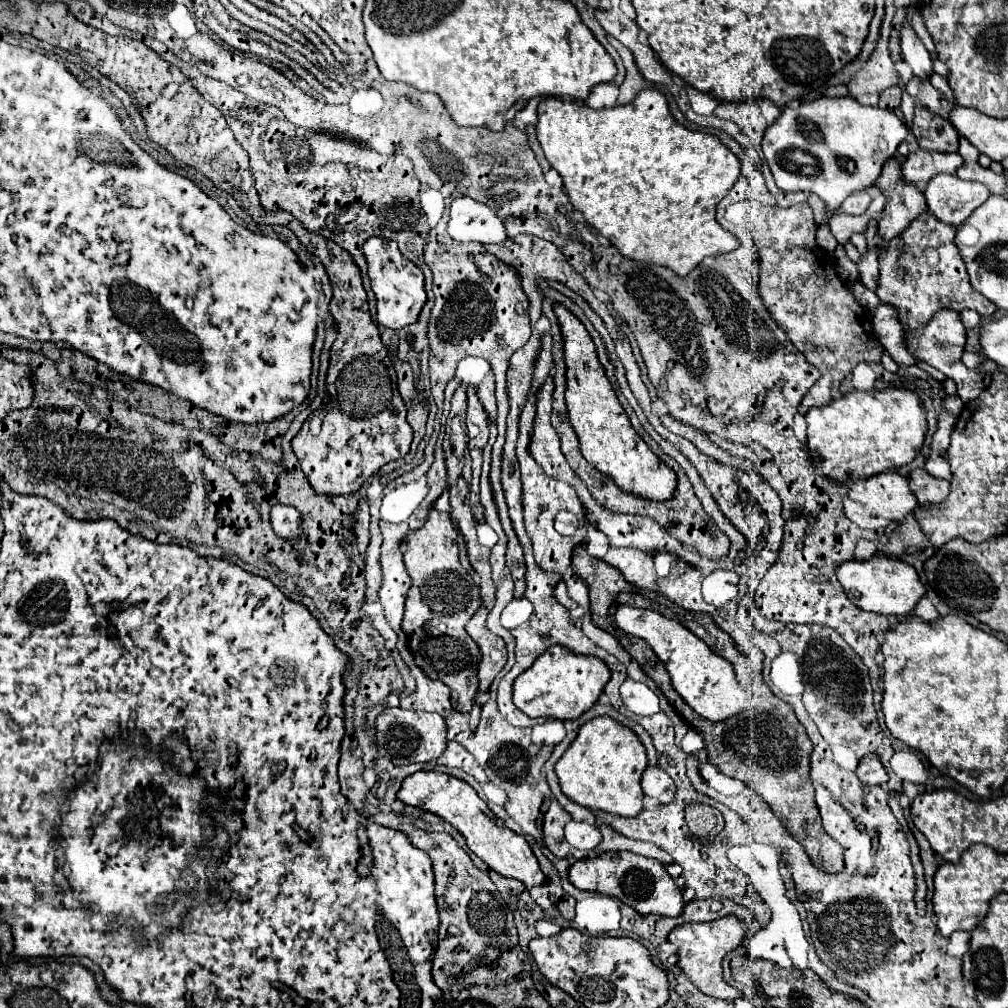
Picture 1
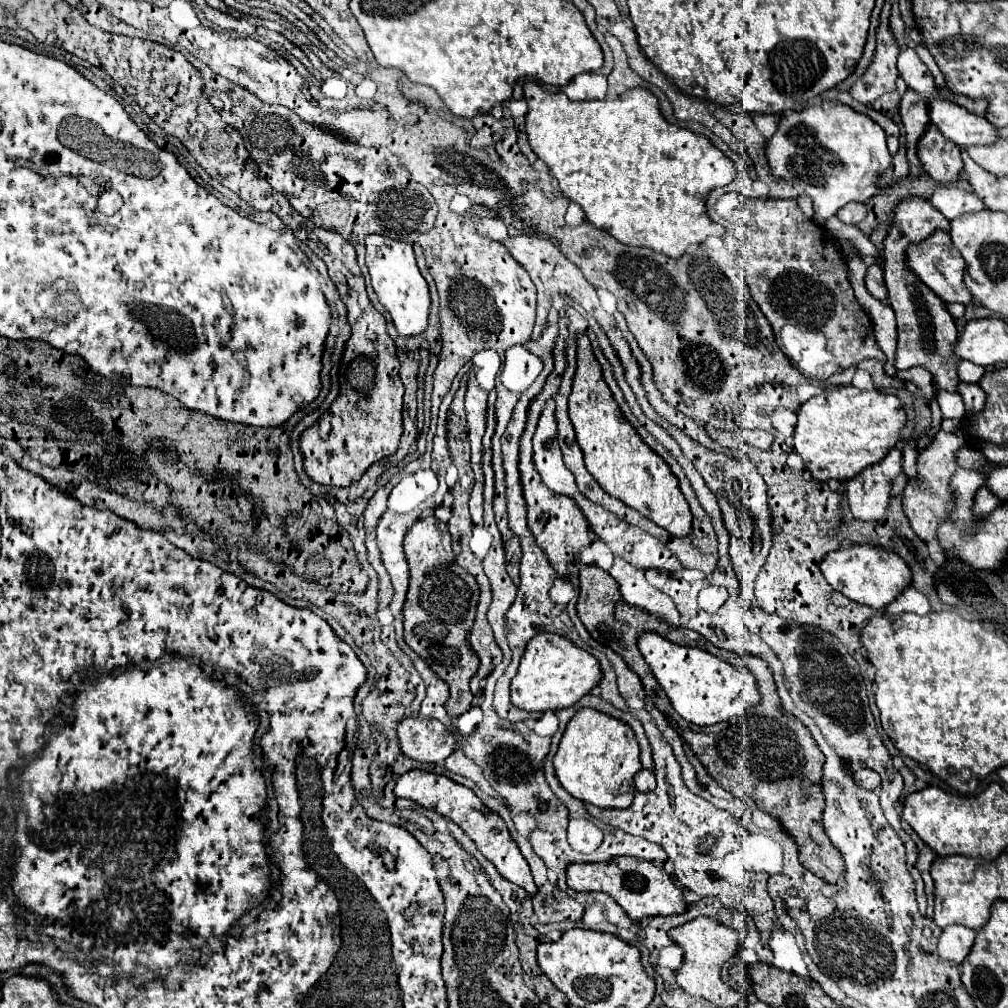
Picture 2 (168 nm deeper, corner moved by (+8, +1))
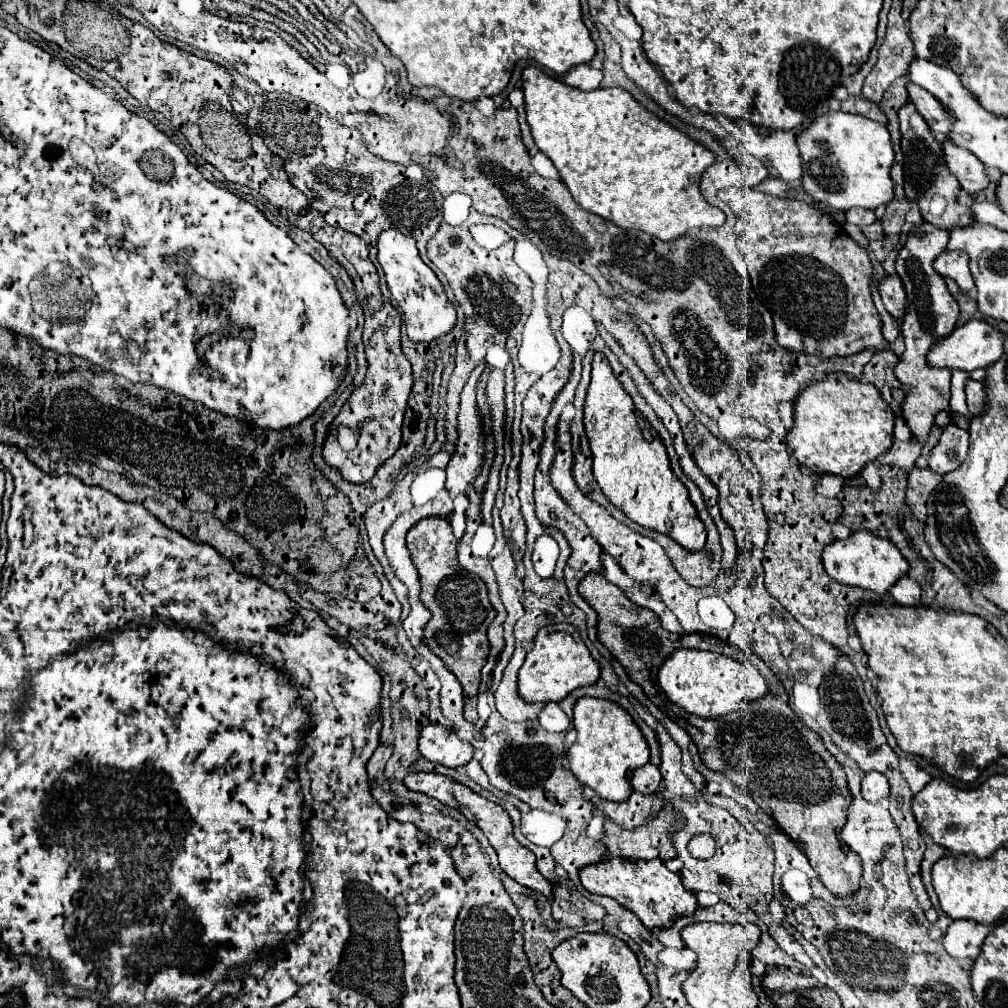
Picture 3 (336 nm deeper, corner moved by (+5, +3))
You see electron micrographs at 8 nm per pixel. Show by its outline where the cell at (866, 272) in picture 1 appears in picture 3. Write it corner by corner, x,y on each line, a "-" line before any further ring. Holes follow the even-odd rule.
894,275
894,277
886,277
882,283
880,283
880,287
878,287
878,293
880,293
880,297
882,297
882,301
884,301
884,307
886,307
886,311
894,317
894,319
902,319
904,317
904,313
906,313
906,293
904,293
904,289
902,289
902,281

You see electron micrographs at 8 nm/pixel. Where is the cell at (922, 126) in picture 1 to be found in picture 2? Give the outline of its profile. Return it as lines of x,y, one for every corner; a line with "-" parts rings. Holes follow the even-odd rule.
933,123
927,125
925,133
919,139
917,157
925,173
929,173
939,183
957,181
963,169
959,147
953,141
947,141
947,137
943,137
943,133
939,133

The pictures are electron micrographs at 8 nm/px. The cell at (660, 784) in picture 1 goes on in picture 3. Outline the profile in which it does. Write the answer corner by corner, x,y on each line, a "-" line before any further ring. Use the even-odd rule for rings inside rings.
646,763
642,767
638,767
632,777
630,777
630,785
634,791
642,793
642,795
650,795
650,793
656,793
660,789
660,781
662,781
662,775
660,775
660,769
652,763

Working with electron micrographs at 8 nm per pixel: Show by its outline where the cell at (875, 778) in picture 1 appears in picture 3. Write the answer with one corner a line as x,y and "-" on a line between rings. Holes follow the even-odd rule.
872,771
864,777
862,781
862,795
870,801
870,803
878,803
880,799
888,799
890,795
890,785
888,785
888,779
878,773
878,771

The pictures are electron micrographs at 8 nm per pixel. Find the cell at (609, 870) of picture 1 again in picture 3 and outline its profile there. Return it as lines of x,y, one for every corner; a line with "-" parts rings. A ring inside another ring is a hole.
612,857
612,859
606,859
606,861
594,863
590,867
584,867
580,871
580,879
582,879
582,885
590,893
612,897
622,907
636,913
648,929
670,927
678,917
694,915
694,911
698,909
698,901
696,901
694,893
684,889
680,875
666,869
662,859
632,861
632,859

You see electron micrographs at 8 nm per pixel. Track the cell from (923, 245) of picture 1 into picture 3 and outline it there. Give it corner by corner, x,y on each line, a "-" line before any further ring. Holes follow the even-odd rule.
944,251
938,255
938,259
934,261
934,269
944,275
944,277
952,277
958,287
968,293
970,289
974,289
974,281
972,281
972,273
968,267
968,255
964,251

